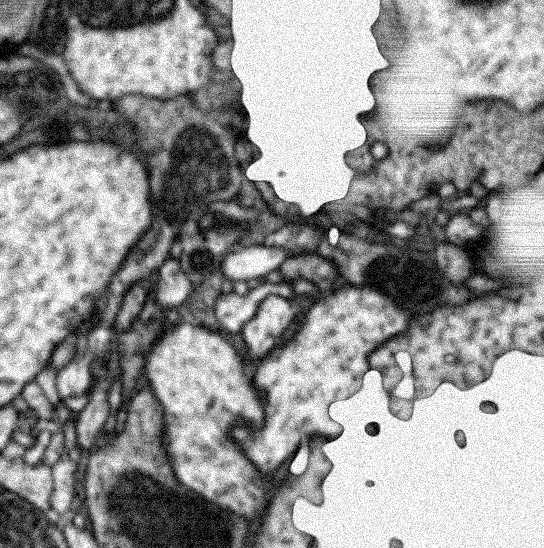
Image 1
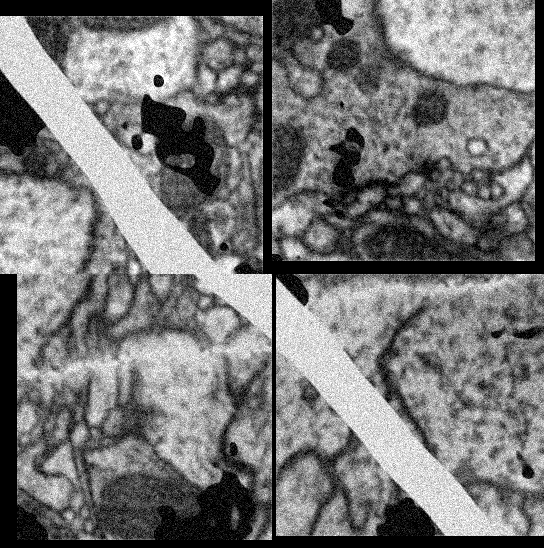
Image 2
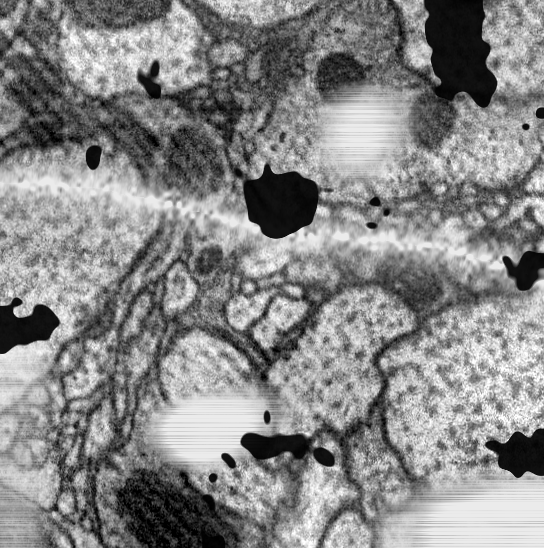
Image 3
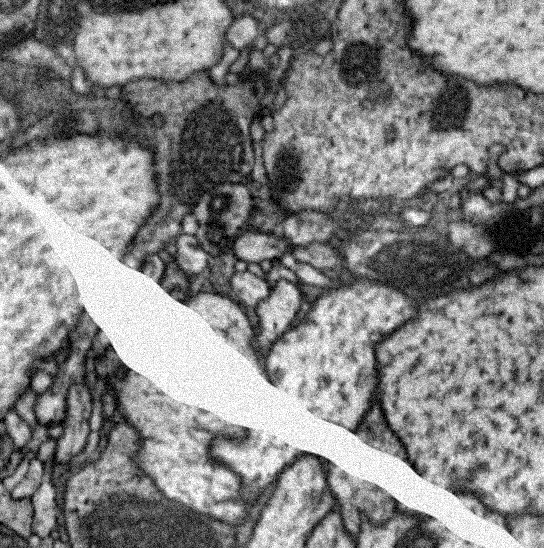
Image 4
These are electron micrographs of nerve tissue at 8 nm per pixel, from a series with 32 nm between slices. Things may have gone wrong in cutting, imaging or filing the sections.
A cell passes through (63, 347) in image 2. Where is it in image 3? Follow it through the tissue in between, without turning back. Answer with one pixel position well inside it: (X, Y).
(70, 358)

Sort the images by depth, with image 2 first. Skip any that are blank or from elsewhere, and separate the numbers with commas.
2, 4, 1, 3

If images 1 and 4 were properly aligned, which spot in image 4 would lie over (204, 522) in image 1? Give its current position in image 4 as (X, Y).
(194, 536)

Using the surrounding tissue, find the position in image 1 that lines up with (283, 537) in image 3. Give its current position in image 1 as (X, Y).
(276, 536)

